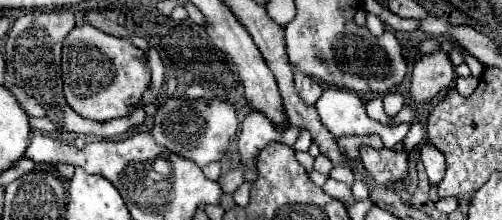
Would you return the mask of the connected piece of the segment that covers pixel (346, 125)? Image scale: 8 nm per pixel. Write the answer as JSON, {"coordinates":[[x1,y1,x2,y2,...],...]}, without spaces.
{"coordinates":[[326,89,314,107,320,115,320,121,334,137,368,135,382,131,382,123,366,115,364,101,352,91]]}

